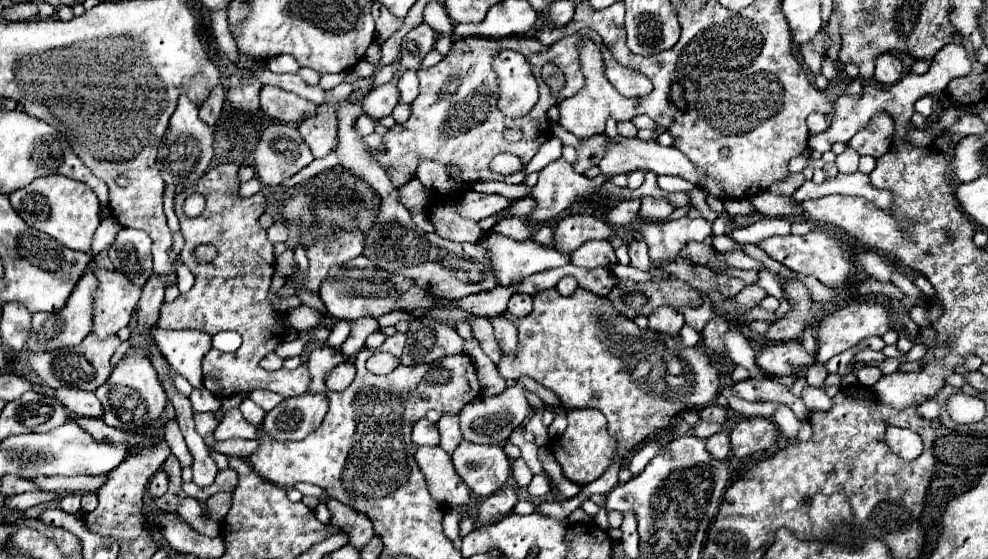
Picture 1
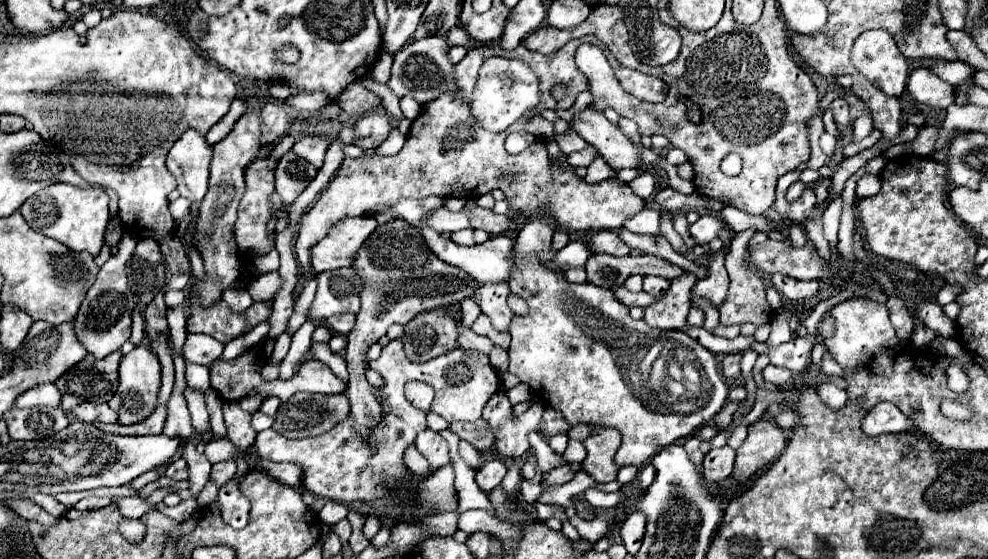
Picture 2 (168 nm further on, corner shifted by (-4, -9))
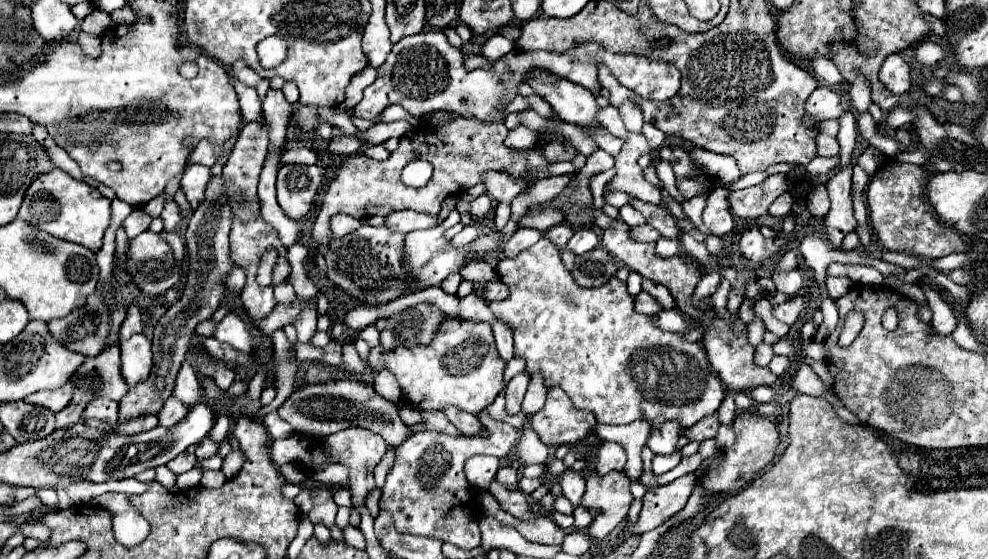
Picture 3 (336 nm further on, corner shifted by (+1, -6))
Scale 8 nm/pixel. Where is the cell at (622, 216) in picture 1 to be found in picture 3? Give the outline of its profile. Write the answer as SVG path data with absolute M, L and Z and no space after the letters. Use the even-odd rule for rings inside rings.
M776 174L766 178L762 184L730 192L728 206L736 218L758 220L770 208L770 204L784 192L790 190L790 182L784 174Z

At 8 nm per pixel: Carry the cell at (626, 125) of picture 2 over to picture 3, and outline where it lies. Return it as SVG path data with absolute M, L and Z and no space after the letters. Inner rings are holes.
M614 106L600 108L598 120L600 120L600 124L602 124L608 132L612 132L616 138L622 138L622 140L628 138L628 130L624 128L624 122L622 122L622 118L620 118L620 112L618 112Z

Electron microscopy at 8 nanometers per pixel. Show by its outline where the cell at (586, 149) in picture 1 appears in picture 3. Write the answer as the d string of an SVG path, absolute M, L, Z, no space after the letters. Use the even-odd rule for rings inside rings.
M550 142L548 146L544 146L544 156L548 160L554 160L554 162L560 162L560 160L572 160L578 152L570 146L570 144L564 144L564 142Z

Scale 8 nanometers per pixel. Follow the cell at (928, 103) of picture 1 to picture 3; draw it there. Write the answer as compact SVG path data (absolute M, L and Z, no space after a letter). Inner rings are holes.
M896 106L892 112L888 112L886 114L886 124L890 126L890 128L902 128L902 126L906 126L906 124L912 124L912 114L906 110L906 108L900 108L900 106Z

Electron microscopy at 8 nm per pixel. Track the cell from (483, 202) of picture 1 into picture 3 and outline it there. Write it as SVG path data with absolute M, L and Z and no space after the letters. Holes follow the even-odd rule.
M400 210L386 216L386 226L390 230L406 232L406 234L420 228L434 228L436 224L440 224L436 216L426 214L426 212L416 212L416 210Z

